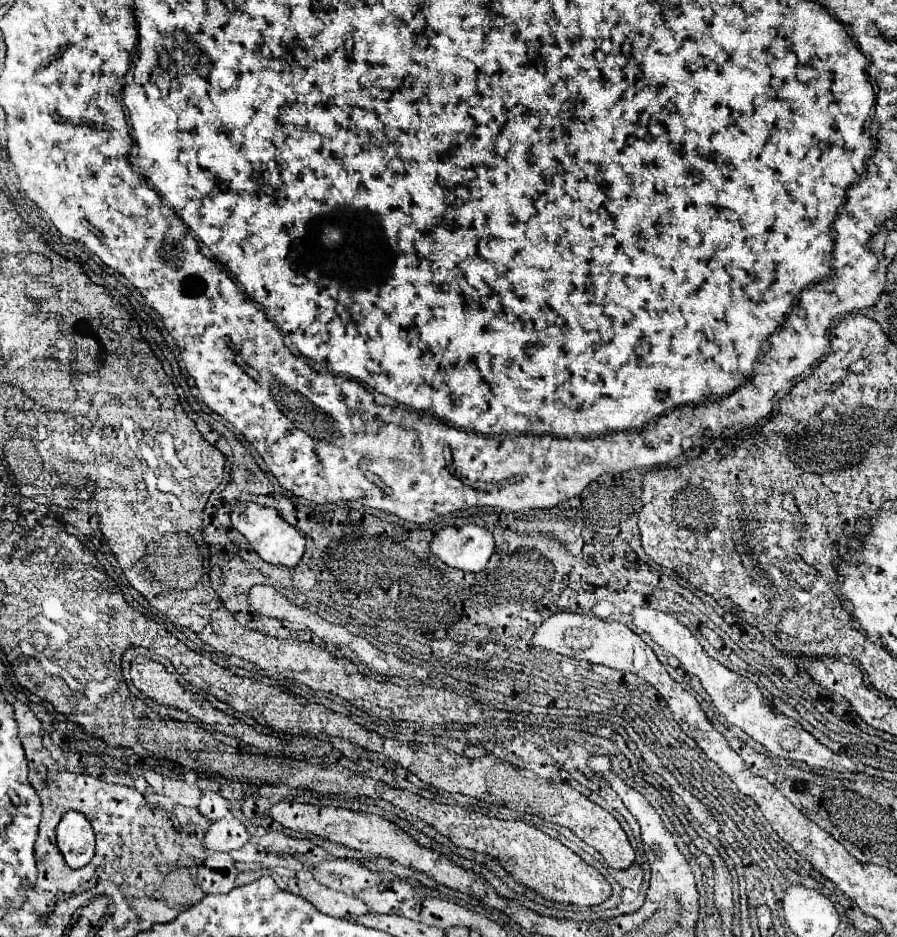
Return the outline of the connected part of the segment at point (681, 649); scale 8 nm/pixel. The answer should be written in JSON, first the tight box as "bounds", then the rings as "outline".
{"bounds":[631,606,865,772],"outline":[[[637,606],[631,612],[633,616],[633,624],[641,630],[645,630],[667,654],[675,656],[683,668],[697,676],[705,688],[705,692],[709,694],[709,698],[713,700],[713,704],[717,706],[717,710],[725,716],[725,720],[737,728],[741,728],[743,732],[747,732],[753,740],[761,742],[773,756],[781,756],[781,758],[789,758],[789,760],[799,760],[805,762],[813,768],[827,768],[827,770],[835,770],[835,772],[865,772],[865,764],[859,762],[857,758],[849,758],[847,754],[839,756],[835,752],[829,752],[827,746],[823,746],[815,736],[811,736],[807,730],[803,730],[803,726],[785,716],[779,714],[769,700],[759,692],[757,684],[751,682],[745,676],[739,676],[735,672],[731,672],[729,668],[725,668],[723,664],[719,664],[715,658],[711,658],[703,646],[697,642],[697,638],[689,632],[689,628],[685,624],[681,624],[677,618],[653,610],[649,606]]]}

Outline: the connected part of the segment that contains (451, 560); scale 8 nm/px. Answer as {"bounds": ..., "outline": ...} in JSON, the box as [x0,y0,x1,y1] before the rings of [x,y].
{"bounds":[431,524,495,572],"outline":[[[465,524],[461,528],[439,530],[431,540],[431,550],[447,566],[465,572],[483,572],[495,552],[495,540],[483,526]]]}

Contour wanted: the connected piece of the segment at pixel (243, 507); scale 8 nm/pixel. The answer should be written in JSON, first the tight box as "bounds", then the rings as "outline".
{"bounds":[231,502,305,566],"outline":[[[241,502],[235,506],[231,512],[231,522],[233,526],[249,540],[253,550],[271,564],[281,564],[281,566],[295,566],[303,552],[305,552],[305,536],[291,524],[287,524],[279,510],[273,506],[261,506],[255,502]]]}

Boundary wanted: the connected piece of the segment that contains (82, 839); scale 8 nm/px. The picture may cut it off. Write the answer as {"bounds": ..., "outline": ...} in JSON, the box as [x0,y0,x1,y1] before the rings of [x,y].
{"bounds":[57,810,95,868],"outline":[[[77,810],[63,814],[57,824],[57,846],[71,868],[83,868],[95,854],[95,832],[91,822]]]}

